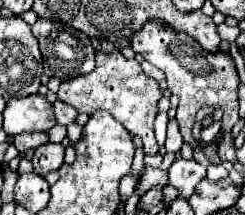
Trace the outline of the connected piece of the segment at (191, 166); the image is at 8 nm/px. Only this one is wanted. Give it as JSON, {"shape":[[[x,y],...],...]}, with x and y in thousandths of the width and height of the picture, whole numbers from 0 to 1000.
{"shape":[[[735,730],[702,758],[686,814],[702,814],[702,860],[735,888],[735,916],[767,926],[784,907],[784,879],[841,823],[841,777],[792,740]]]}

